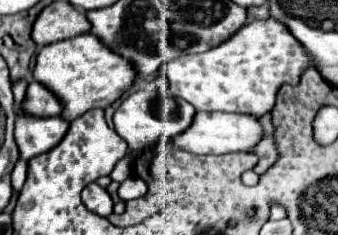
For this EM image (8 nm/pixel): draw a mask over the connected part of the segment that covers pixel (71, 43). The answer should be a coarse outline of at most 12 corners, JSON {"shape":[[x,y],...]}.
{"shape":[[85,33],[41,47],[33,79],[73,121],[133,85],[129,61]]}

